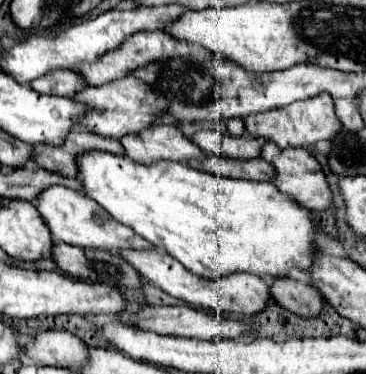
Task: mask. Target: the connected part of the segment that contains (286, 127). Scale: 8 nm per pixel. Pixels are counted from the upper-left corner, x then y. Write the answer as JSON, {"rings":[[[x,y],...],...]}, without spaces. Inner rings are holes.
{"rings":[[[320,93],[318,97],[312,97],[306,101],[296,101],[282,109],[272,109],[266,113],[250,115],[244,119],[244,125],[252,137],[262,137],[266,141],[274,141],[280,149],[286,149],[286,147],[306,147],[308,149],[322,139],[334,139],[342,129],[340,119],[334,113],[334,101],[328,93]]]}

